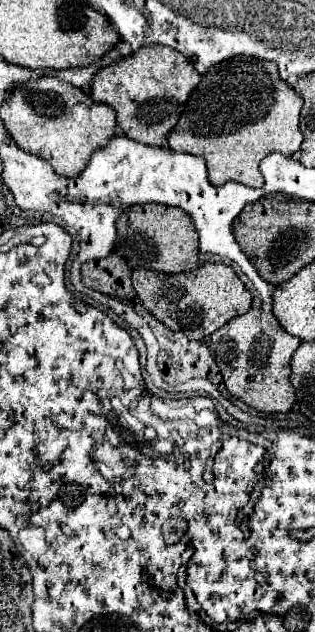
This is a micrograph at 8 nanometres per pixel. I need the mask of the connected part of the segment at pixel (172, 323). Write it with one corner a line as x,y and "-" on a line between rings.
203,264
197,272
163,274
139,268
133,272
133,288
143,306
169,330
183,332
191,340
203,340
225,326
235,316
251,308
253,296
227,264

